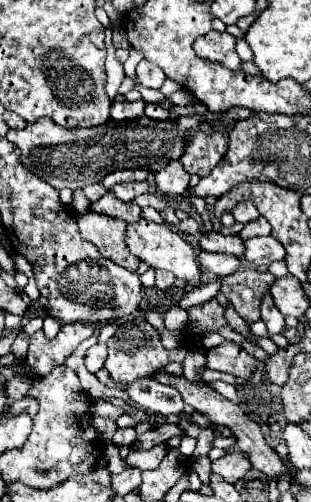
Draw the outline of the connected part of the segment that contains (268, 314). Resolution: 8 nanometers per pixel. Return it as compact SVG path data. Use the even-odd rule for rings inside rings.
M264 295L264 303L262 303L262 321L266 323L266 327L268 327L268 335L270 335L270 337L282 333L284 317L280 315L280 311L276 311L276 307L274 307L270 295Z

